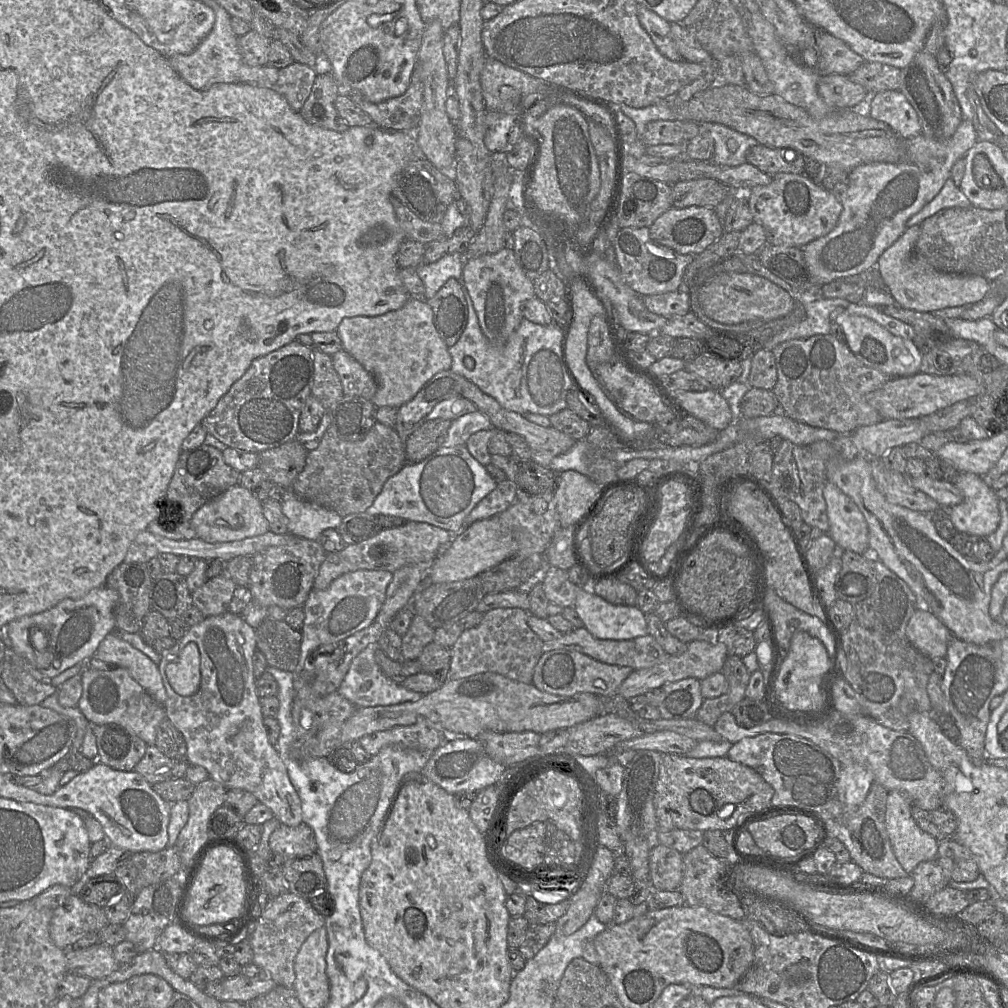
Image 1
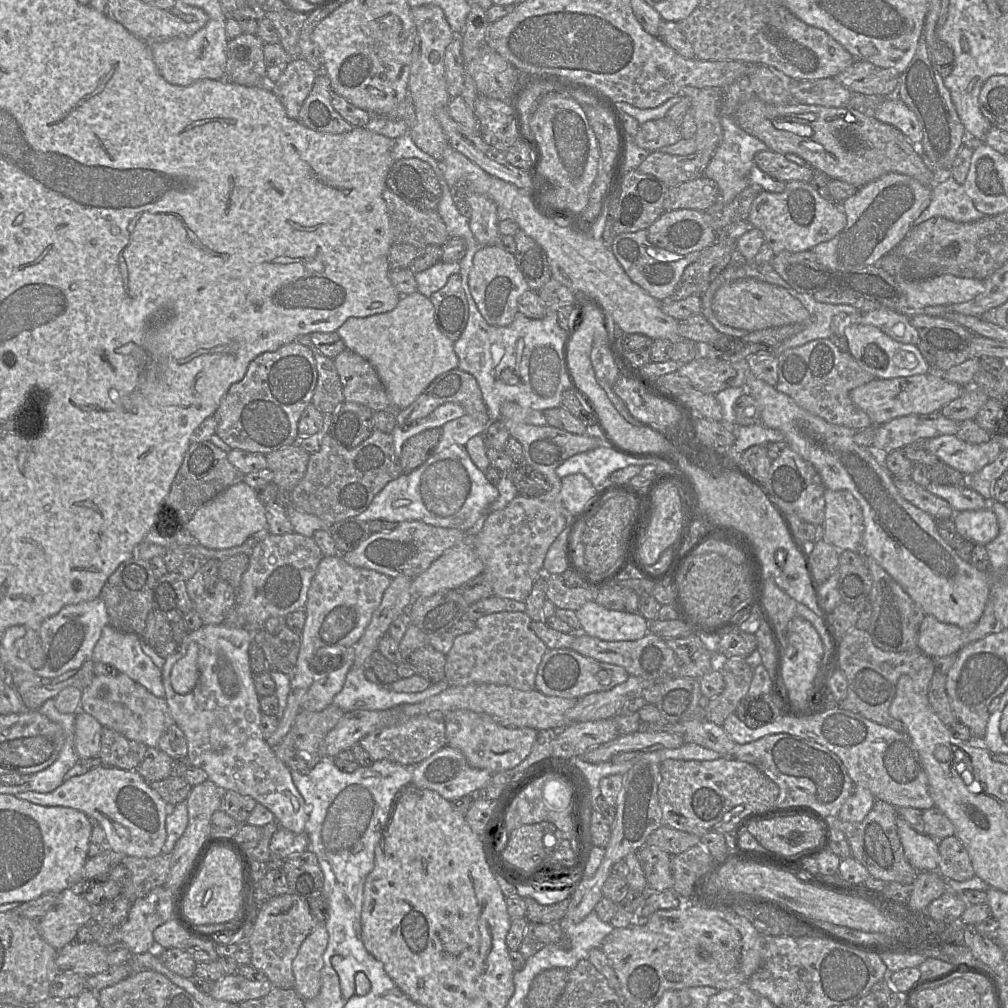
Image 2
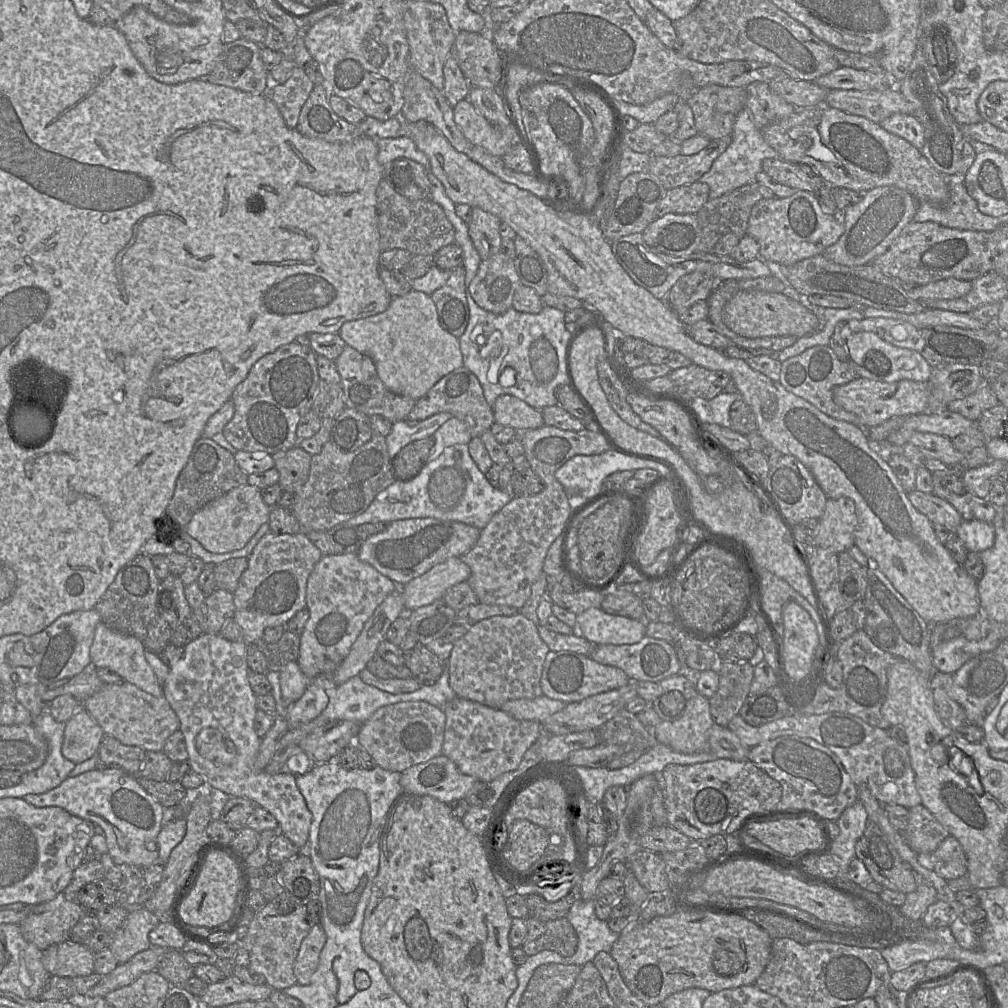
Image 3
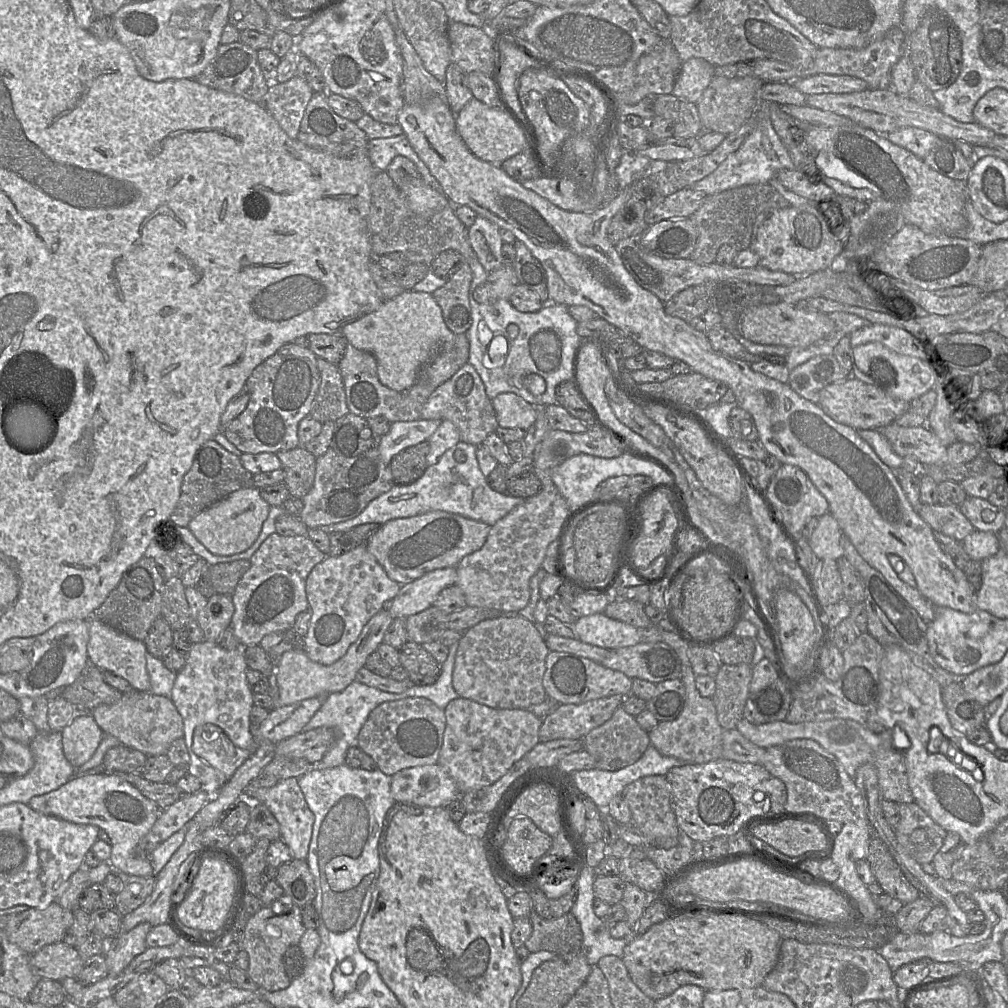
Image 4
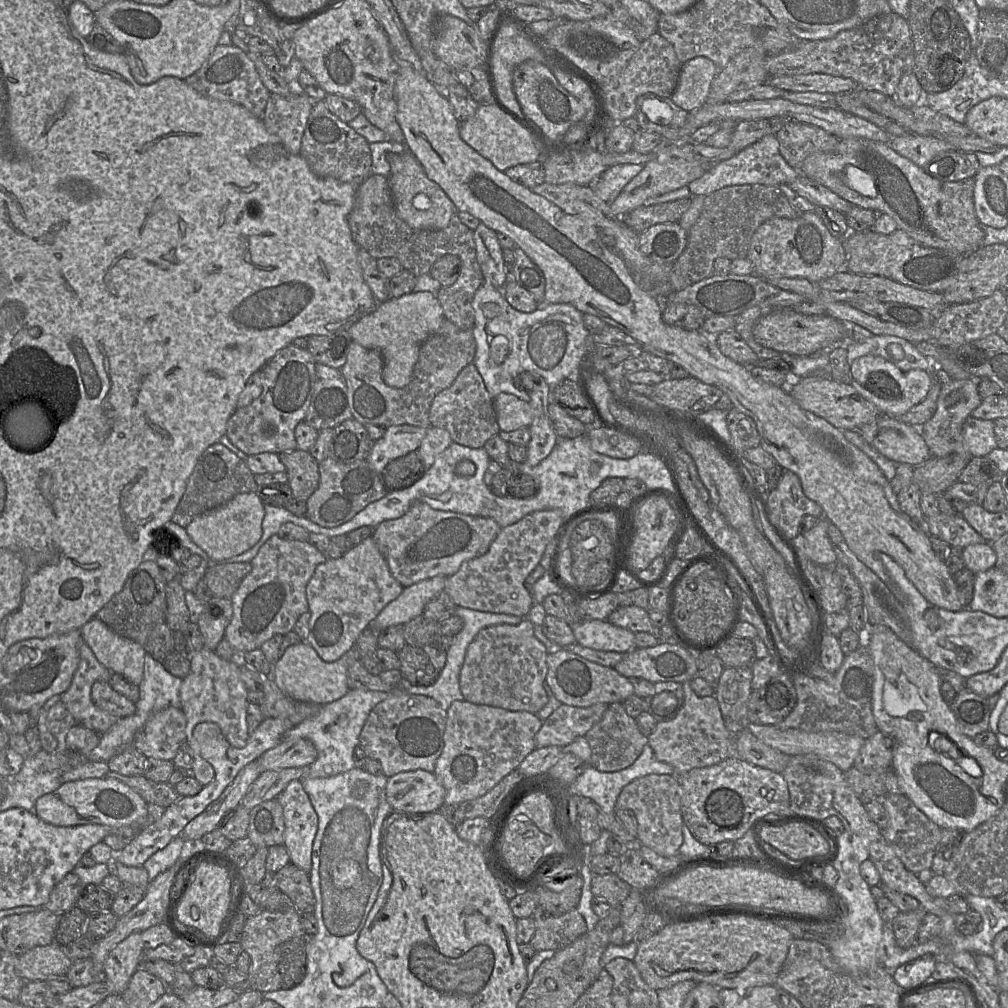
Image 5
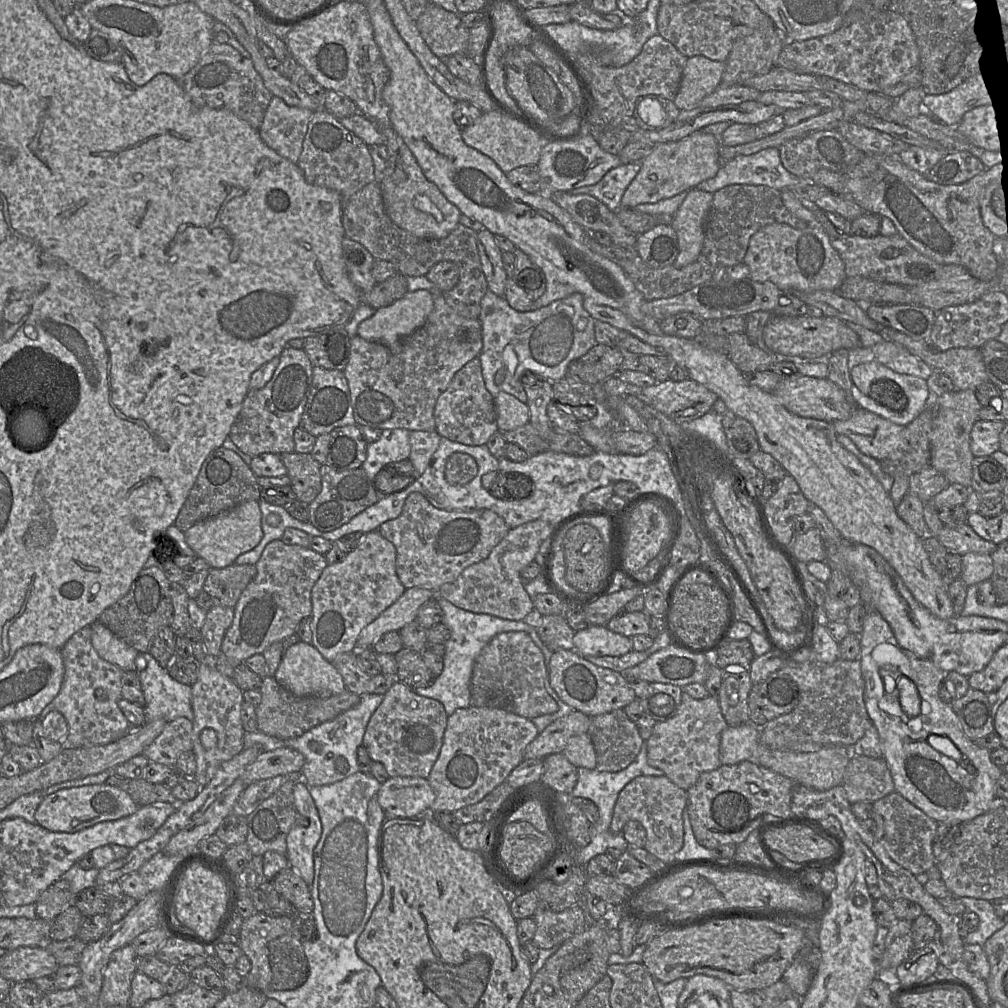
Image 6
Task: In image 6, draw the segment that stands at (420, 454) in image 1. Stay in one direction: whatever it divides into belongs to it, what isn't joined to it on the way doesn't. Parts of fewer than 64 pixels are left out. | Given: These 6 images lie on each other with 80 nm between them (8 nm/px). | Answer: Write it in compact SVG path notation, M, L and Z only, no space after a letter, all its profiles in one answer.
M407 458L384 465L376 474L373 483L381 497L404 490L417 478L417 472Z

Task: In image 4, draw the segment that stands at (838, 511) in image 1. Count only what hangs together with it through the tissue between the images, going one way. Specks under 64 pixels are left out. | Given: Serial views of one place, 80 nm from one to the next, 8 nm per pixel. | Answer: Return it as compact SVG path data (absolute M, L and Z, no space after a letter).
M830 512L821 516L809 538L809 545L817 559L833 559L844 556L841 546L843 531Z

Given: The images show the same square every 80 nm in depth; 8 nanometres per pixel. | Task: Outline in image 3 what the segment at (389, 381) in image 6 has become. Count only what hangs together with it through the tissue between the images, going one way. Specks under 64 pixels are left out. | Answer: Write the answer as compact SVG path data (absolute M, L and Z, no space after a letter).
M346 345L343 352L334 362L341 377L346 407L355 409L367 416L382 415L393 423L406 420L415 406L416 400L389 391L379 378L375 363L369 356Z

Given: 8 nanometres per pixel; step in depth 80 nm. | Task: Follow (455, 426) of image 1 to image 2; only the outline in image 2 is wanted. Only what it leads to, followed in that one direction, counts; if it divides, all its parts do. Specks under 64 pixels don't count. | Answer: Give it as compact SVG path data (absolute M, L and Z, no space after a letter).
M468 414L445 423L442 426L442 435L435 449L435 454L452 444L465 446L472 437L484 434L487 426Z

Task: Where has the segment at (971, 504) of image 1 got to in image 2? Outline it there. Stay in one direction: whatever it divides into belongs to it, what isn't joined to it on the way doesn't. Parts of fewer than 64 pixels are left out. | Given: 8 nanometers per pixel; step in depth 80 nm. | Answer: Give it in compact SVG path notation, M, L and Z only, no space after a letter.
M990 506L956 512L953 522L956 532L976 545L986 545L998 535L997 517Z

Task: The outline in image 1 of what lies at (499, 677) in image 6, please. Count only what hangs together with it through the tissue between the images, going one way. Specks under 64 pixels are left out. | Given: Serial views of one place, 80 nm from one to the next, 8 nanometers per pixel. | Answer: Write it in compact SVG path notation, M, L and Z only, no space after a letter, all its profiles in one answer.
M496 608L484 613L478 626L463 630L450 648L448 680L492 672L531 684L534 668L543 654L543 641L528 626L528 615L520 608Z

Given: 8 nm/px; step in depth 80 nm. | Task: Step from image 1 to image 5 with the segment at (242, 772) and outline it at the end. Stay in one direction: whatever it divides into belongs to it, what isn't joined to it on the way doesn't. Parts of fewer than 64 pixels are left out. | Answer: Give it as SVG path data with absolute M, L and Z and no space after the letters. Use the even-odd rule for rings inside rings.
M203 647L190 656L190 673L182 680L179 691L181 710L187 724L185 728L186 743L193 750L192 767L189 774L202 786L208 785L215 777L212 765L200 755L200 747L193 737L196 725L203 722L217 724L229 744L235 748L247 745L250 734L247 725L248 690L240 678L239 660L227 661L220 658L214 651ZM292 780L275 798L283 809L284 846L290 863L309 873L312 867L312 846L318 829L318 817L301 781Z

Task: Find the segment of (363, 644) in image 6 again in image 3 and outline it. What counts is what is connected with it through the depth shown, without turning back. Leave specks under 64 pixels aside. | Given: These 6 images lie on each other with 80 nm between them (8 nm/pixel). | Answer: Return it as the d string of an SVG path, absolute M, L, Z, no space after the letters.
M451 557L433 566L424 574L399 586L406 612L443 598L449 588L467 581L470 575L470 567L461 557Z

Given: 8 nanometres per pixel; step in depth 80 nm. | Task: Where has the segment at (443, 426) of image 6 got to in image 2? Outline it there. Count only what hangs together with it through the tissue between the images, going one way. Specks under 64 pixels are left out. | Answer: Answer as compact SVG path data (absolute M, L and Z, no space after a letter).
M456 368L436 377L412 404L396 411L397 425L409 427L412 424L416 424L419 420L432 413L437 407L448 402L454 402L462 406L466 414L484 425L489 425L491 422L477 380L470 373Z

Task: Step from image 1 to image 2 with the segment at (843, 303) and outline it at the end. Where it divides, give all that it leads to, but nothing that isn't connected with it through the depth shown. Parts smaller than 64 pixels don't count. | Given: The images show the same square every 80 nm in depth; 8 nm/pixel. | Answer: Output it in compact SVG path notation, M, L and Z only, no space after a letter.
M793 288L791 289L790 294L800 301L809 311L811 324L806 329L780 345L769 345L770 347L768 347L766 351L771 352L776 357L788 349L802 346L810 341L829 338L831 322L834 316L839 314L851 315L861 313L860 309L857 309L852 305L817 302L813 295L799 293Z

